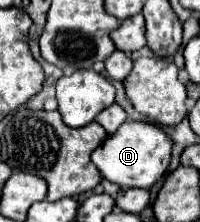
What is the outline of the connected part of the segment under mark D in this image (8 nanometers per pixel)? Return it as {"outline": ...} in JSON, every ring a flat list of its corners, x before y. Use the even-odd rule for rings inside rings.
{"outline":[[126,121,124,125,120,125,116,133,108,135,100,147,96,147,96,151,92,153,92,163,98,167,104,179,120,185,122,189,128,187,150,189,166,173,170,163,170,151,172,141,158,125]]}

